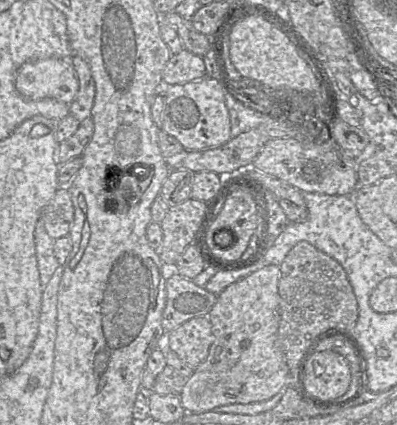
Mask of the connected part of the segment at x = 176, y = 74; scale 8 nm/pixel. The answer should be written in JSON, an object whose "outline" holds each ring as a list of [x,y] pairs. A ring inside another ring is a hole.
{"outline":[[[186,49],[172,54],[162,72],[163,81],[170,85],[183,84],[205,77],[207,71],[203,58]]]}

